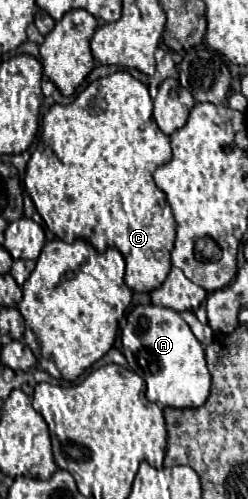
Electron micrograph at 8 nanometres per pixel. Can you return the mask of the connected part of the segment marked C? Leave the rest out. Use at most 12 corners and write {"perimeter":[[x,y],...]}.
{"perimeter":[[130,72],[54,104],[24,184],[64,242],[158,288],[172,158]]}

